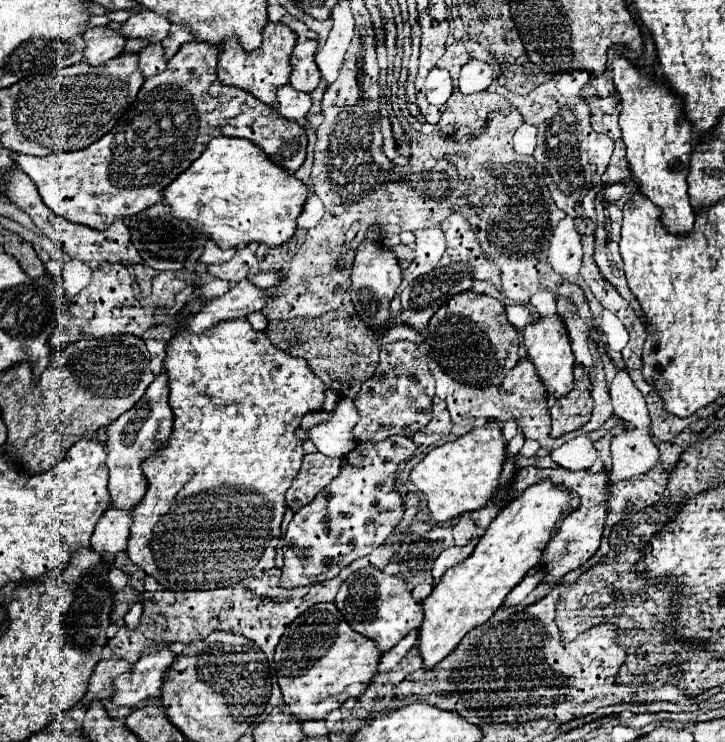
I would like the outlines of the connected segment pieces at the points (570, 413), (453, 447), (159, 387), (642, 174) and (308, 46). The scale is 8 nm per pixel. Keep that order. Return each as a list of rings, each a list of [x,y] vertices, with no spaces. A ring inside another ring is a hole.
[[[577,365],[573,389],[567,395],[559,397],[551,407],[551,419],[553,419],[551,437],[561,437],[565,433],[571,433],[583,427],[591,419],[593,401],[591,401],[589,387],[591,381],[587,371],[583,369],[583,365]]]
[[[485,423],[479,429],[471,429],[467,435],[449,441],[429,451],[429,455],[417,463],[409,475],[411,483],[429,497],[429,511],[437,523],[459,517],[467,511],[483,509],[499,487],[503,463],[507,461],[505,437],[497,423]]]
[[[161,373],[149,385],[139,405],[123,413],[115,423],[107,427],[107,443],[105,443],[107,467],[109,467],[107,487],[111,493],[111,503],[125,511],[131,511],[147,493],[147,481],[141,473],[141,463],[147,459],[147,453],[151,453],[151,449],[159,449],[159,445],[167,445],[167,437],[171,435],[173,413],[167,403],[167,395],[169,395],[167,375]]]
[[[615,57],[611,67],[623,105],[619,125],[627,147],[629,169],[639,183],[639,189],[663,209],[663,225],[671,233],[689,233],[695,221],[695,211],[691,209],[687,195],[693,129],[683,121],[683,105],[679,105],[679,97],[675,97],[665,83],[657,83],[649,73],[639,71],[627,57]]]
[[[305,39],[299,41],[291,53],[291,85],[299,91],[313,91],[317,83],[321,81],[319,67],[315,63],[315,51],[317,51],[317,41],[315,39]]]

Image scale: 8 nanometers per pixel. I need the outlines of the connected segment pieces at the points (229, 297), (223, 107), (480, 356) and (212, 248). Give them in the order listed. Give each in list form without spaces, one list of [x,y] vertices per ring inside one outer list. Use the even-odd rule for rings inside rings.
[[[241,281],[233,285],[223,297],[205,301],[199,313],[187,315],[187,327],[193,333],[201,333],[215,327],[219,321],[247,317],[253,311],[263,311],[269,297],[271,295],[267,291],[255,287],[251,281]]]
[[[189,41],[171,57],[167,69],[159,75],[147,77],[135,103],[121,117],[121,121],[99,141],[91,143],[85,149],[69,151],[69,153],[53,153],[45,157],[17,155],[15,163],[27,173],[39,189],[45,205],[51,207],[63,219],[87,225],[91,229],[103,231],[115,219],[135,215],[163,199],[163,187],[167,187],[179,173],[183,173],[207,147],[213,137],[245,137],[259,145],[269,157],[287,171],[297,171],[307,153],[307,135],[305,129],[295,121],[283,121],[273,107],[263,105],[259,99],[251,97],[251,93],[243,89],[229,87],[217,79],[217,61],[219,47],[207,45],[205,41]]]
[[[473,291],[451,297],[447,305],[433,315],[425,341],[431,345],[431,353],[443,371],[467,385],[501,385],[519,361],[519,337],[507,321],[505,305],[499,299]]]
[[[209,239],[209,241],[205,243],[205,251],[203,251],[203,255],[201,255],[199,261],[207,263],[207,265],[211,265],[211,263],[225,263],[225,261],[229,261],[233,255],[235,255],[235,249],[221,249],[215,241]]]

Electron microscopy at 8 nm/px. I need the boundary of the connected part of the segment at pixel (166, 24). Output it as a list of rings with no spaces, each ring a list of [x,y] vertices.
[[[143,9],[123,23],[121,33],[131,39],[139,37],[139,39],[149,39],[151,43],[159,43],[169,33],[169,27],[171,27],[171,21],[167,21],[167,17],[151,9]]]

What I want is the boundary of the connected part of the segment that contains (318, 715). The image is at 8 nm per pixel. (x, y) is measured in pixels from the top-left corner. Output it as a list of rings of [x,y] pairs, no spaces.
[[[333,603],[313,605],[303,615],[299,615],[291,627],[285,629],[275,651],[275,663],[277,663],[279,687],[283,691],[283,699],[297,719],[325,719],[325,715],[333,709],[339,709],[345,699],[359,697],[367,689],[371,677],[377,673],[381,655],[383,653],[375,647],[371,639],[363,637],[361,633],[353,631],[347,625],[347,621]]]

